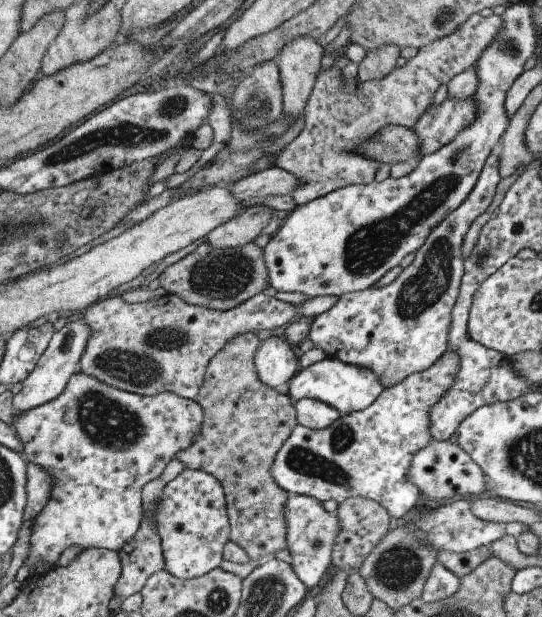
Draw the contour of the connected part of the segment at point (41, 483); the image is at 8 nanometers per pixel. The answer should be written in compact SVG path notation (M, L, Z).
M27 462L27 484L25 484L27 504L23 512L23 522L35 519L37 514L42 512L53 486L53 479L47 471L41 470L32 462Z

